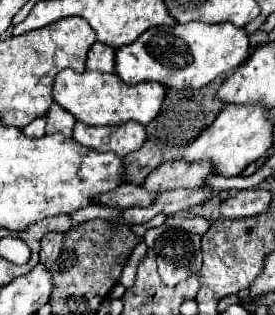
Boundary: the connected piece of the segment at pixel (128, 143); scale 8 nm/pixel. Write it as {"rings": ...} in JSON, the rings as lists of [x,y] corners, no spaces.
{"rings":[[[80,121],[74,125],[74,139],[96,151],[114,151],[118,157],[126,157],[138,151],[146,141],[144,125],[130,121],[120,127],[88,127]]]}

